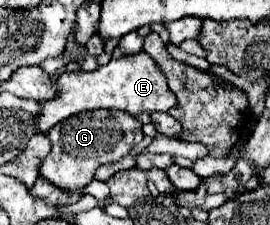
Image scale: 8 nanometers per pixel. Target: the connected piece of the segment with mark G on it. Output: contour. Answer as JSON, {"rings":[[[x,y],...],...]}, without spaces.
{"rings":[[[100,109],[78,113],[60,121],[52,127],[52,131],[48,131],[48,139],[52,143],[52,151],[44,157],[44,163],[40,163],[40,177],[64,191],[78,191],[94,179],[98,167],[126,157],[130,149],[144,139],[144,133],[142,123],[136,117],[124,111]]]}

